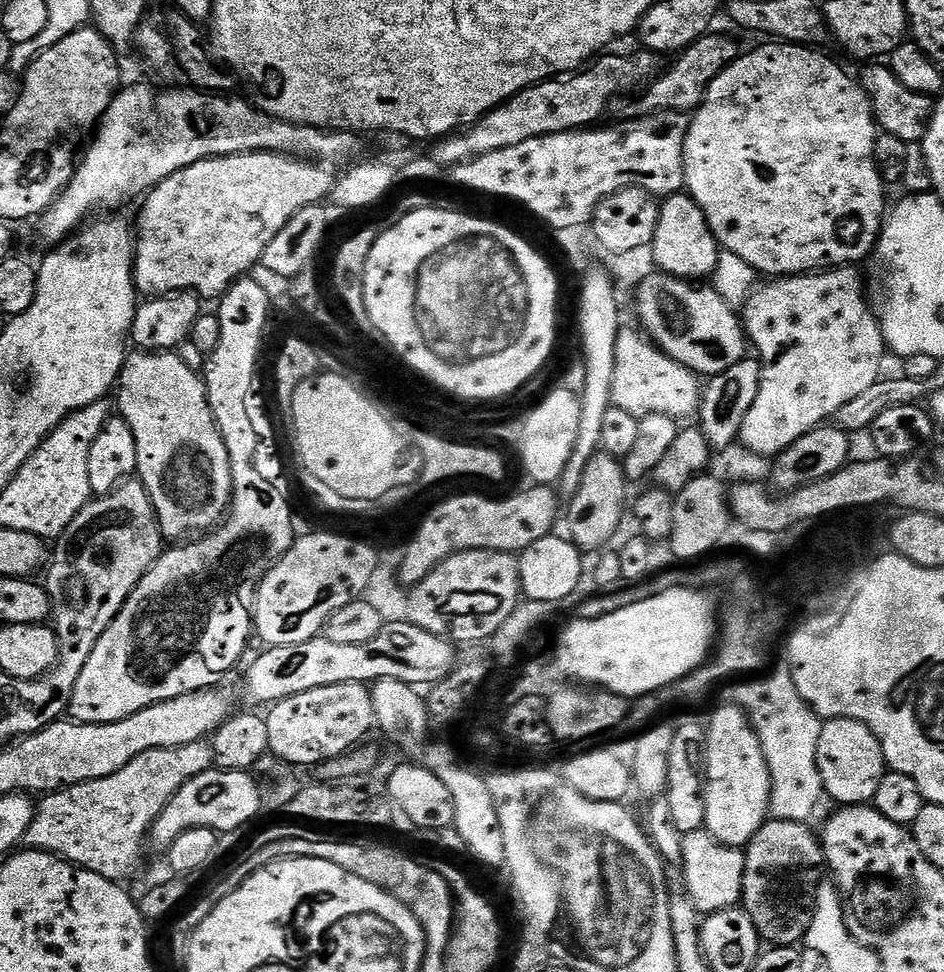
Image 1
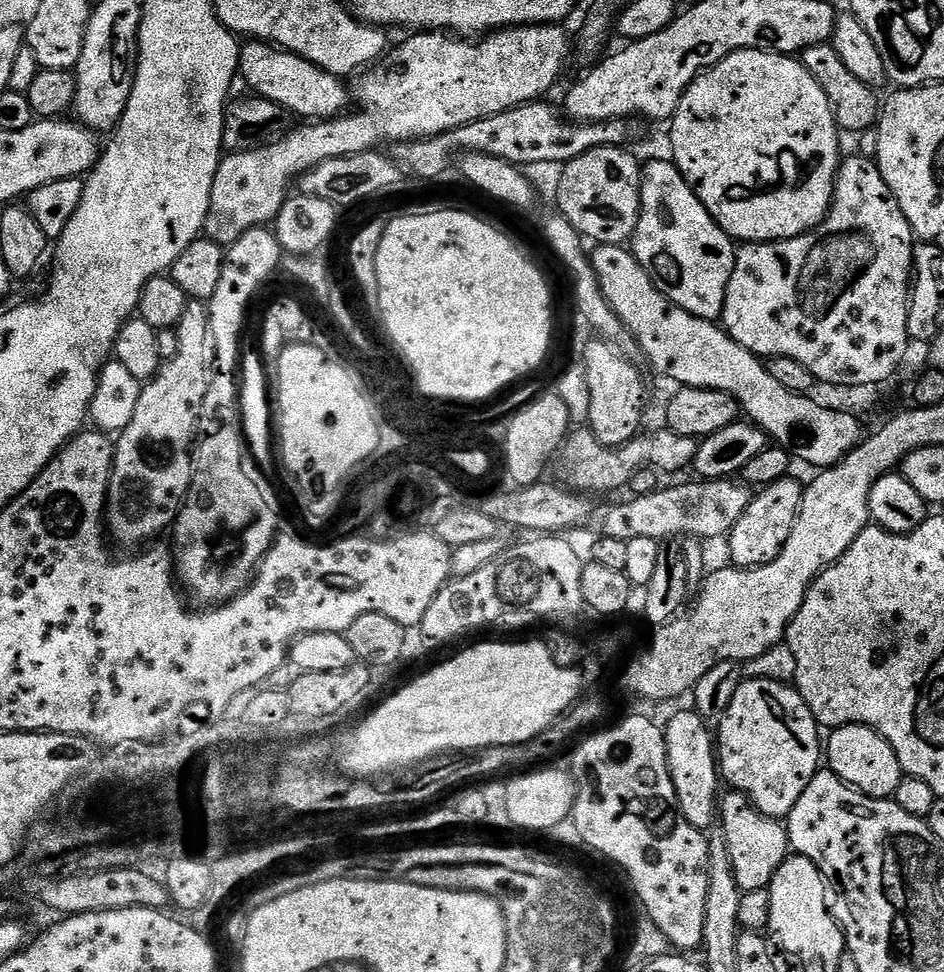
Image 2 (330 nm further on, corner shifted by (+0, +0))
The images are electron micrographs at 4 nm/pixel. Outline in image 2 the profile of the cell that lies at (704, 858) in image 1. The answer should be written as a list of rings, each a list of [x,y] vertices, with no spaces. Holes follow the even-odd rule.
[[[735,790],[723,793],[718,804],[718,820],[721,825],[724,823],[722,835],[741,893],[765,891],[772,883],[778,866],[782,866],[782,862],[790,855],[787,827],[779,819],[753,808],[750,798]]]

